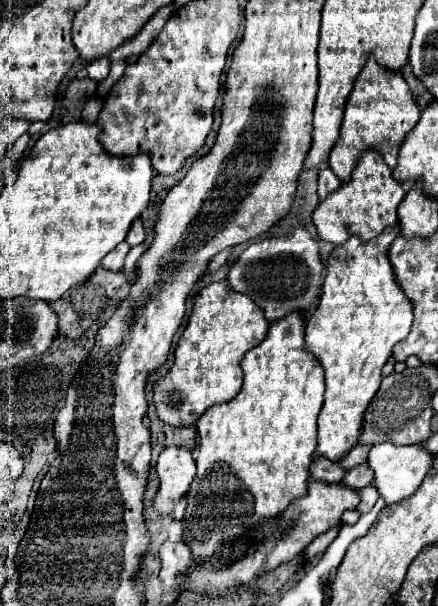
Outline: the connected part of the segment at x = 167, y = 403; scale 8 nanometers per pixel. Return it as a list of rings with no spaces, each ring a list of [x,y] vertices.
[[[226,282],[202,288],[194,298],[188,326],[176,344],[174,366],[154,386],[158,418],[174,428],[186,428],[194,426],[210,406],[232,400],[242,388],[240,358],[266,338],[268,328],[270,322],[264,318],[262,308],[226,286]]]

